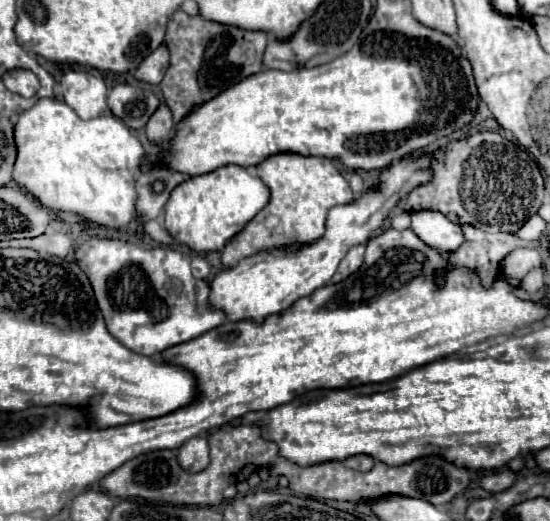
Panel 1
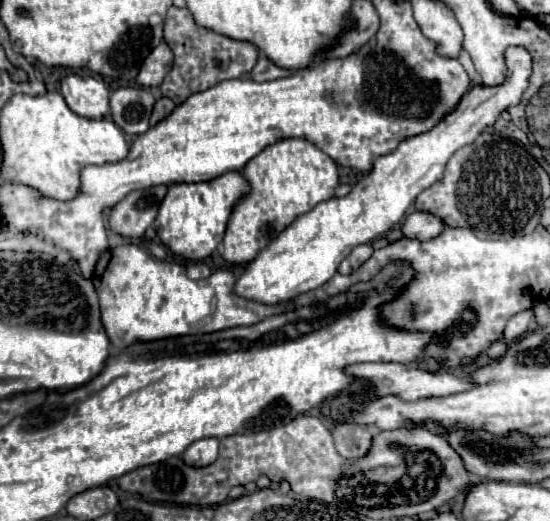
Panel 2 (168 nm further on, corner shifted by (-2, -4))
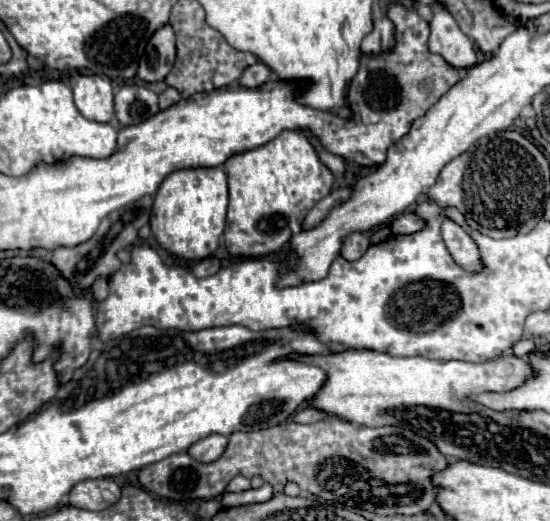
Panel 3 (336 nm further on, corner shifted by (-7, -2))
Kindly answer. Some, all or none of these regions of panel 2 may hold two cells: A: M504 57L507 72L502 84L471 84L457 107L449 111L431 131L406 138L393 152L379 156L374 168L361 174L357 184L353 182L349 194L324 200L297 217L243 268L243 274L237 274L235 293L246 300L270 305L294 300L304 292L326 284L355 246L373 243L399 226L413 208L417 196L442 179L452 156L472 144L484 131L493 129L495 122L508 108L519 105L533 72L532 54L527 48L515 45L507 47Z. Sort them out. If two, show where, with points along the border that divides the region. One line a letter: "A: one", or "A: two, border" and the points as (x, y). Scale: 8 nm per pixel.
A: one

